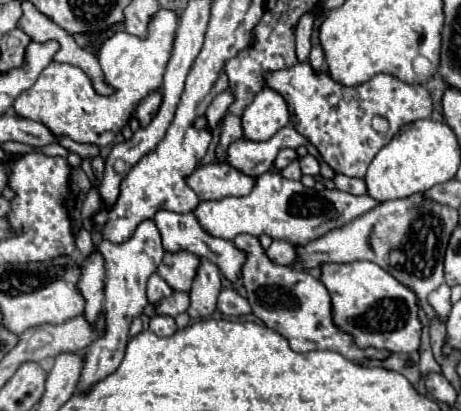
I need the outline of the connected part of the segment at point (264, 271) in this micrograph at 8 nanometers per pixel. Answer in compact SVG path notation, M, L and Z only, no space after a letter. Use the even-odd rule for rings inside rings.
M238 234L234 238L238 250L246 250L246 266L242 266L242 282L248 292L248 302L254 314L274 332L282 334L294 352L310 352L310 350L336 350L352 362L360 362L364 356L368 358L386 358L386 350L360 350L356 348L352 336L340 332L332 324L330 316L330 296L320 280L312 278L306 270L294 266L278 266L270 262L266 250L260 240L250 234Z

